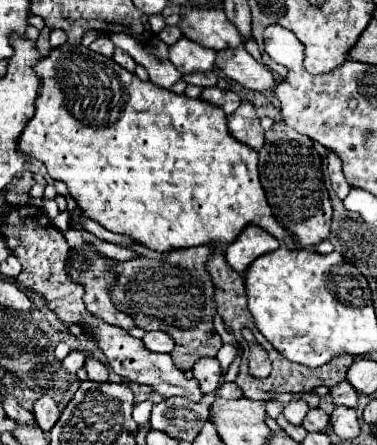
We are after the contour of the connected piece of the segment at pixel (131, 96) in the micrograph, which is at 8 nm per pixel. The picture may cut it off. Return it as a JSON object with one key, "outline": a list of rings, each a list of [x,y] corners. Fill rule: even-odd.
{"outline":[[[64,44],[60,48],[54,48],[50,52],[50,56],[42,58],[36,66],[34,72],[40,78],[40,86],[38,88],[38,98],[36,98],[36,112],[32,116],[32,120],[26,124],[24,132],[20,134],[18,146],[26,156],[32,156],[36,160],[40,160],[46,168],[50,178],[60,180],[68,186],[72,198],[76,200],[78,208],[84,212],[86,218],[98,222],[100,226],[104,226],[106,230],[114,232],[114,234],[124,234],[130,236],[134,242],[156,250],[156,252],[170,252],[170,250],[178,250],[178,248],[190,248],[190,246],[202,246],[202,244],[230,244],[238,238],[238,234],[250,226],[256,224],[262,230],[266,230],[270,236],[274,236],[276,240],[284,242],[288,246],[288,250],[296,250],[298,242],[294,242],[294,236],[290,236],[290,232],[286,232],[276,218],[272,216],[272,210],[266,202],[264,190],[260,186],[258,180],[258,152],[250,150],[250,146],[242,146],[242,142],[234,140],[234,136],[228,132],[226,126],[226,114],[222,114],[222,110],[218,110],[218,106],[212,106],[200,98],[188,98],[184,94],[174,94],[170,90],[164,90],[156,84],[142,82],[136,74],[124,70],[122,66],[118,66],[112,58],[106,58],[102,54],[92,52],[90,48],[78,44],[78,46],[70,46]]]}

